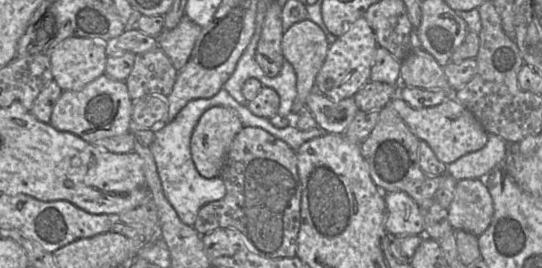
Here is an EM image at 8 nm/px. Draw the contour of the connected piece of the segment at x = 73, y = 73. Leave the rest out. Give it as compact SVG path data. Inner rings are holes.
M71 37L49 53L53 81L62 91L77 91L102 76L107 62L107 42Z

